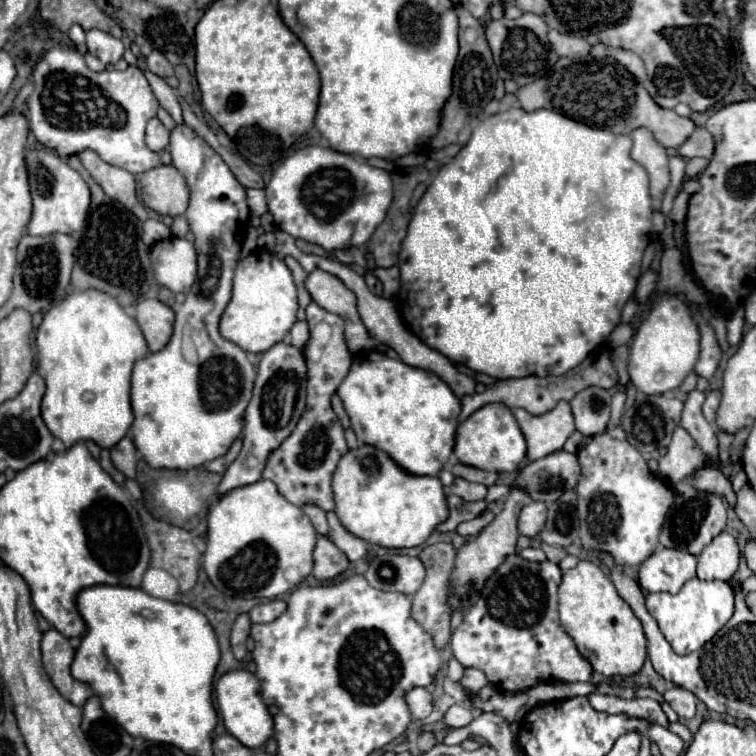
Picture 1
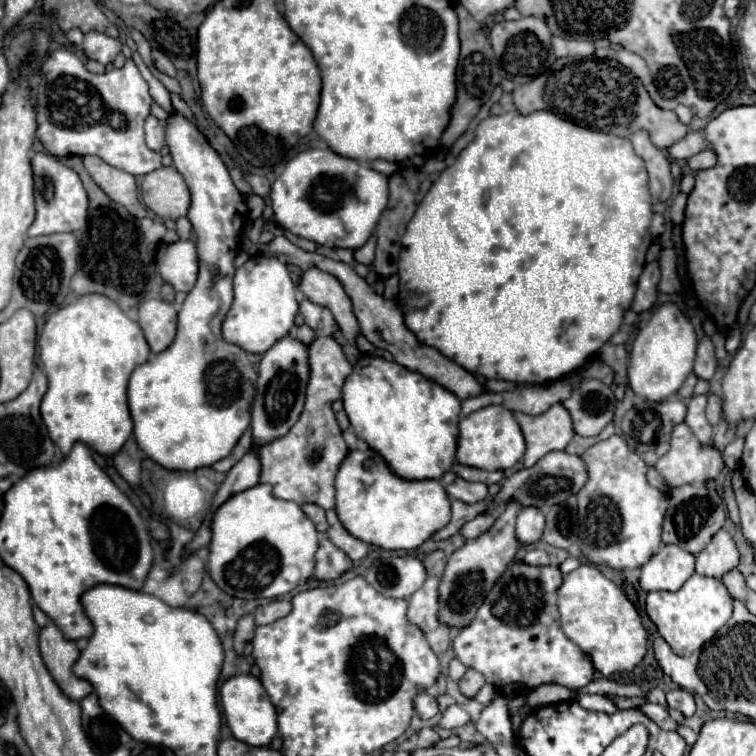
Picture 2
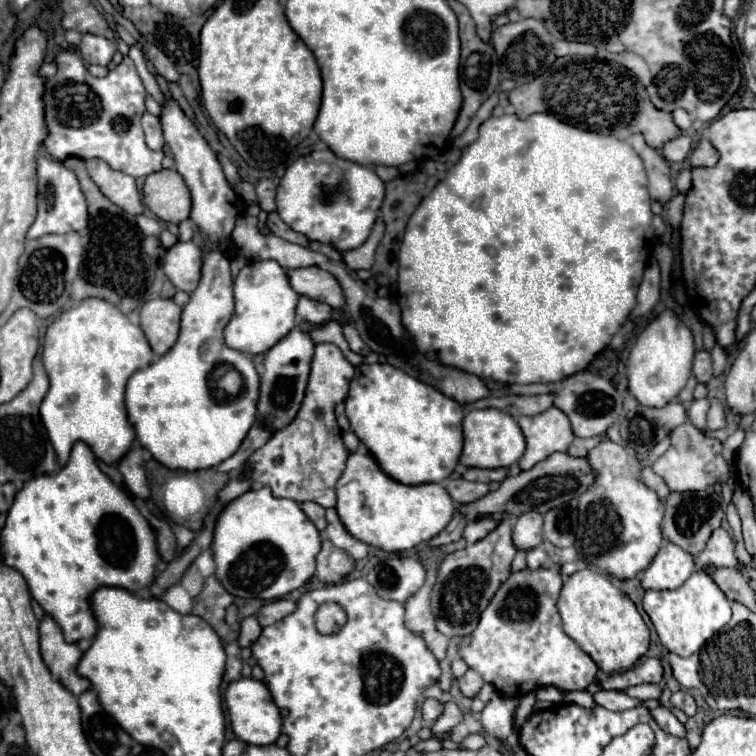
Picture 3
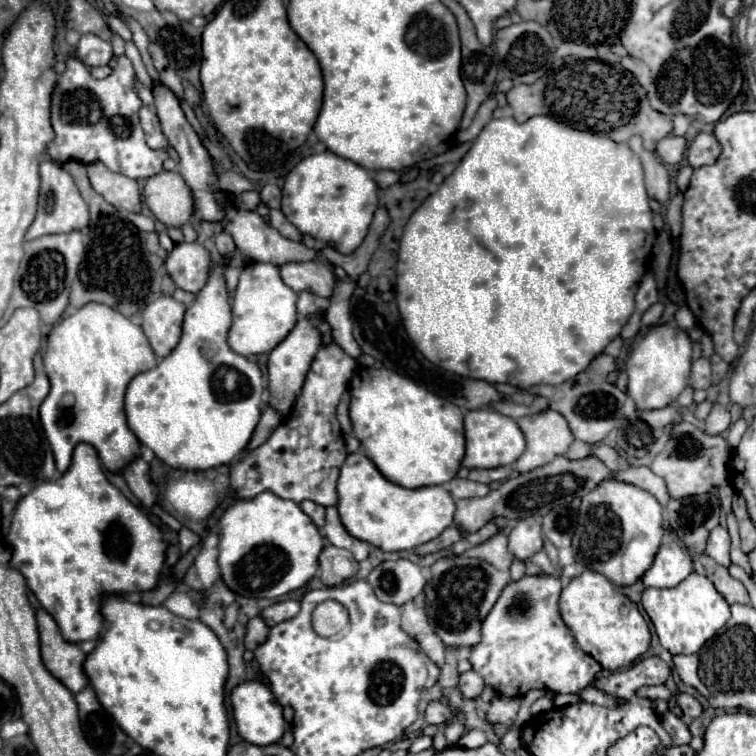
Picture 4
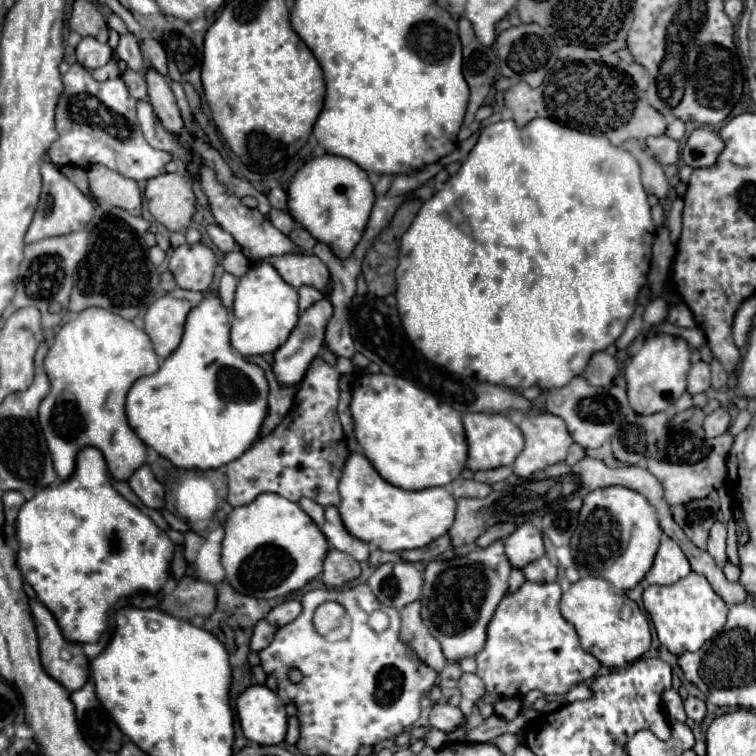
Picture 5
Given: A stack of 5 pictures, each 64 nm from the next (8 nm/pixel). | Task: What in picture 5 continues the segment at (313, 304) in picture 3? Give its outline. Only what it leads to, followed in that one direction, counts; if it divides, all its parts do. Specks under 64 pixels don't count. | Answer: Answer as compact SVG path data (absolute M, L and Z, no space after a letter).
M302 286L298 290L298 294L300 294L300 310L306 310L308 306L312 306L314 302L324 298L324 292L320 292L320 290L312 288L312 286Z

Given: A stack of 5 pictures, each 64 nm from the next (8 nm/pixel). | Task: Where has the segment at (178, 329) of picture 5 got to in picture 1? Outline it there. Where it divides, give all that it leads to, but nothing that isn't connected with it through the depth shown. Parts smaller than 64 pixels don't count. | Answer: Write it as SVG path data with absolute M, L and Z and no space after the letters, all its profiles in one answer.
M142 300L136 306L136 322L144 332L150 352L158 352L168 344L172 336L174 310L160 300Z

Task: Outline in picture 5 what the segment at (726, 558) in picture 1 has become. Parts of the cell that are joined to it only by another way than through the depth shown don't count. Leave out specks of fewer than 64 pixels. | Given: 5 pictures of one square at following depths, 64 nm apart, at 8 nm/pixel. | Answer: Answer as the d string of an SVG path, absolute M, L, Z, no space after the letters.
M714 522L708 538L708 554L716 560L718 566L724 566L726 560L726 526L722 522Z

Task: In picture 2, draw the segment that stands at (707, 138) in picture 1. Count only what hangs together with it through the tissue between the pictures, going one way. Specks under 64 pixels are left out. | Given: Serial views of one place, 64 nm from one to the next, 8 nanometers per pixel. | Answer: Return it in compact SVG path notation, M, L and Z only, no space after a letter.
M688 132L682 140L678 140L676 144L672 144L668 148L668 154L670 154L672 160L688 160L696 152L704 150L706 146L708 146L708 142L704 140L702 132Z

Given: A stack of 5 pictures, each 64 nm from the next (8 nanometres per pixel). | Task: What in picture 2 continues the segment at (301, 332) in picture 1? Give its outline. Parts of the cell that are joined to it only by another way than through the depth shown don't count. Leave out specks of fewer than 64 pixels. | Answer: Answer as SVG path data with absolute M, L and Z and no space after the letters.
M304 324L304 326L296 326L296 328L292 330L292 336L296 336L298 340L302 340L302 342L310 344L310 342L316 338L316 332Z

